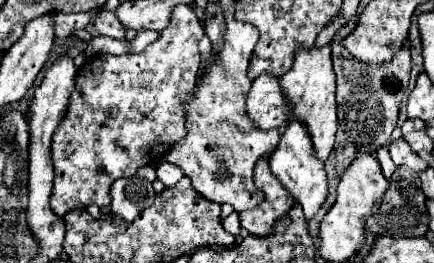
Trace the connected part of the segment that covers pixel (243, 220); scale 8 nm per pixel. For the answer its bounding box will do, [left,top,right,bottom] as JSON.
[240,157,296,237]

